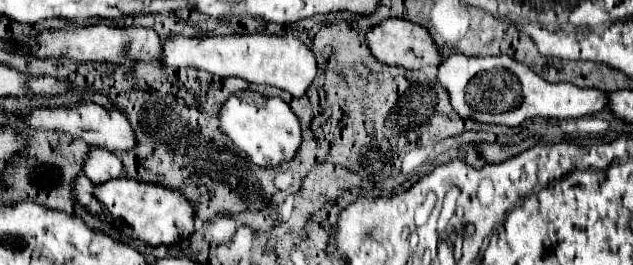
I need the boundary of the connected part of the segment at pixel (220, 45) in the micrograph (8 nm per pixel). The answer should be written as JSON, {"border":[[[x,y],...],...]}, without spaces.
{"border":[[[232,34],[214,38],[184,38],[172,36],[164,42],[164,60],[158,62],[166,66],[192,66],[218,76],[238,76],[248,82],[270,84],[280,90],[290,92],[300,98],[312,84],[318,64],[314,52],[294,36],[266,36],[266,34]]]}

